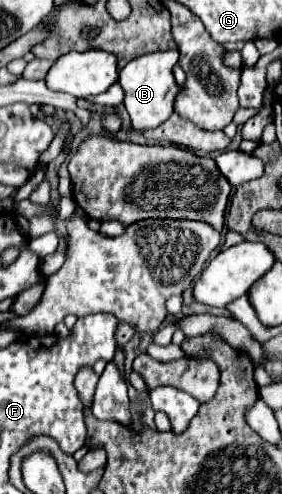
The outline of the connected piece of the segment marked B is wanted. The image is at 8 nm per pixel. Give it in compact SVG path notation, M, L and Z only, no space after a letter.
M158 51L158 53L146 53L136 59L132 59L122 71L120 71L120 87L124 89L124 107L132 119L132 127L136 131L152 129L164 123L174 109L174 97L180 93L178 83L172 75L172 65L176 65L178 53L176 51Z

